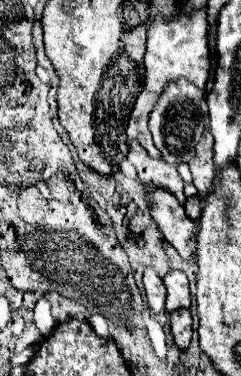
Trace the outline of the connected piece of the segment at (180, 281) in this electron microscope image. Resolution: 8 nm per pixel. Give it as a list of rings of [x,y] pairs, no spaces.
[[[181,270],[167,272],[163,282],[165,282],[165,288],[167,288],[167,304],[165,304],[167,312],[175,312],[179,308],[189,308],[191,306],[189,282],[187,282],[185,272],[181,272]]]

